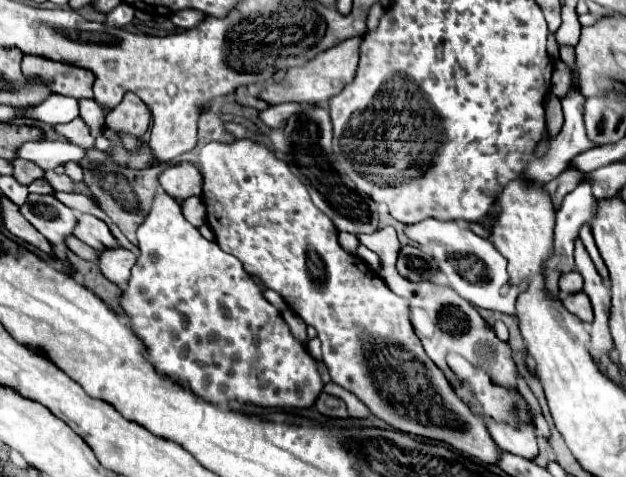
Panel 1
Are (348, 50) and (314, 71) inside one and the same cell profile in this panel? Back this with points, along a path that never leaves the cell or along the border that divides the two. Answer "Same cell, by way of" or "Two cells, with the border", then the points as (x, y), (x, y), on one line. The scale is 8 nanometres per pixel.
Same cell, by way of (317, 63)

